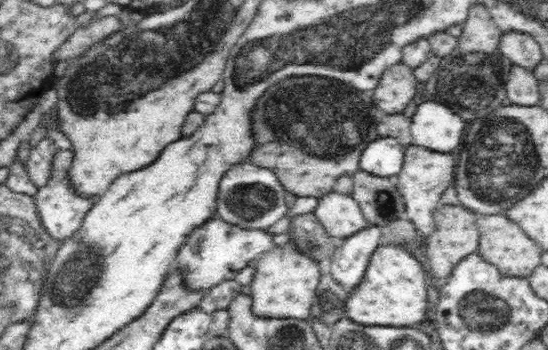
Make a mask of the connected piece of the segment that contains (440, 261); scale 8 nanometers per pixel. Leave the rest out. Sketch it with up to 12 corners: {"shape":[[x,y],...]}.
{"shape":[[443,205],[425,252],[432,276],[447,278],[477,252],[475,211]]}

